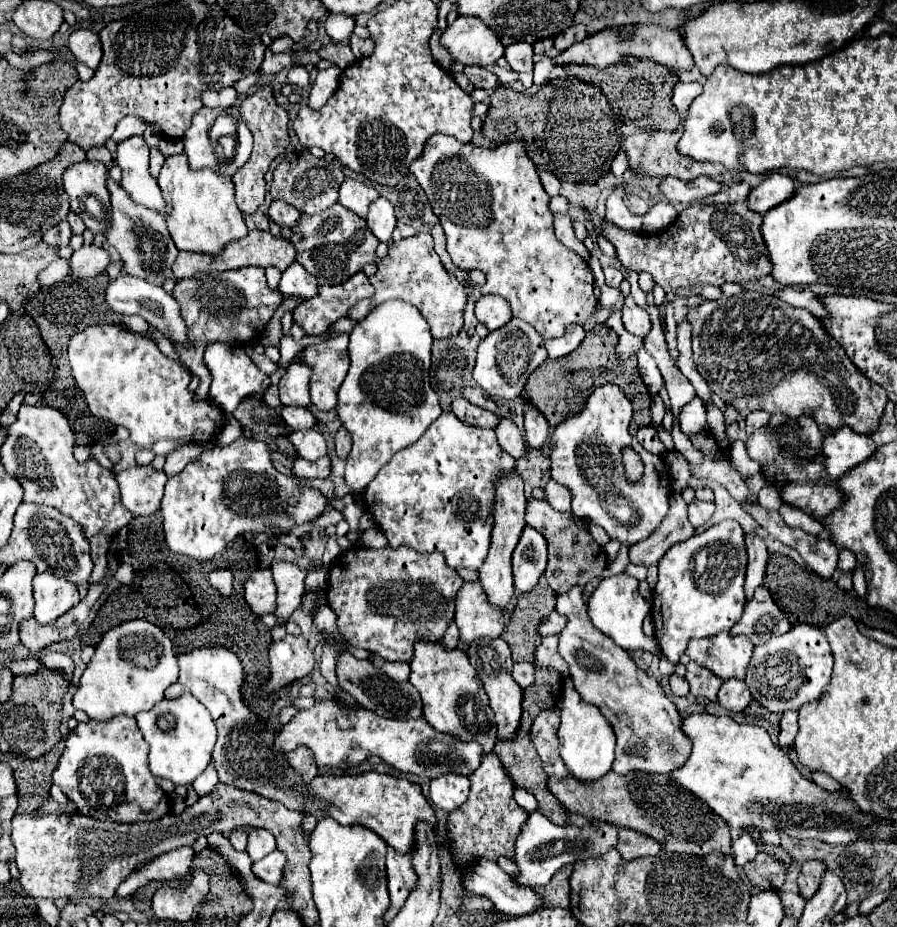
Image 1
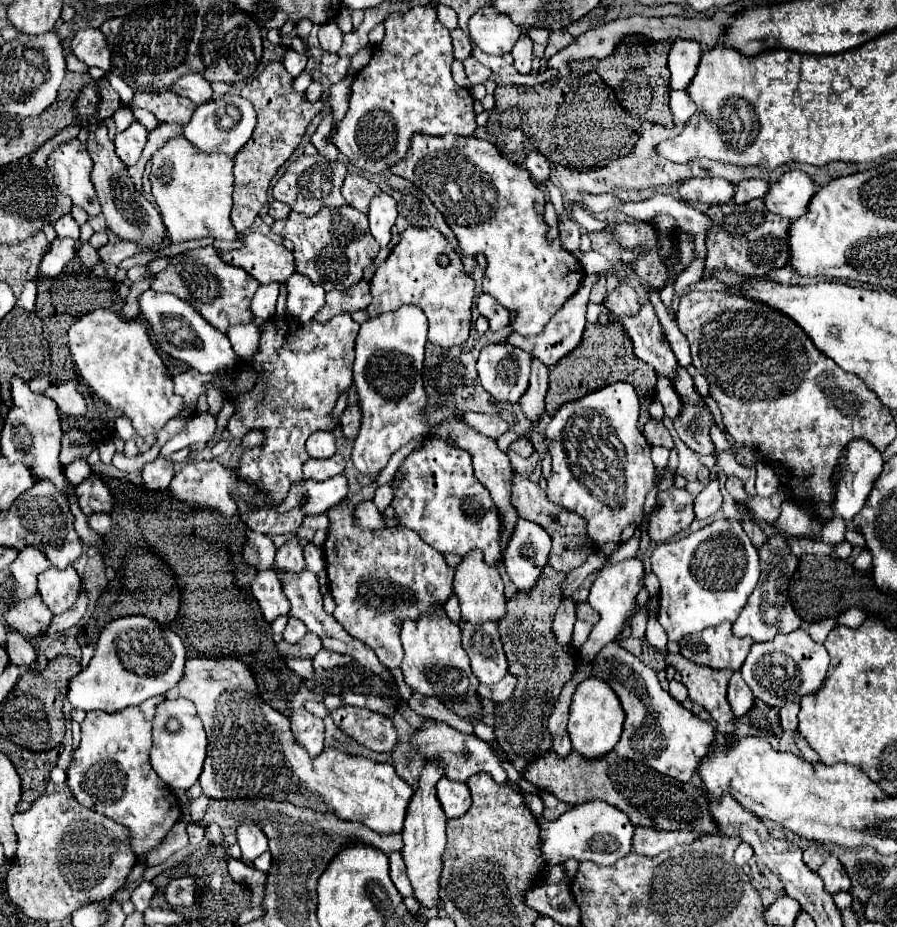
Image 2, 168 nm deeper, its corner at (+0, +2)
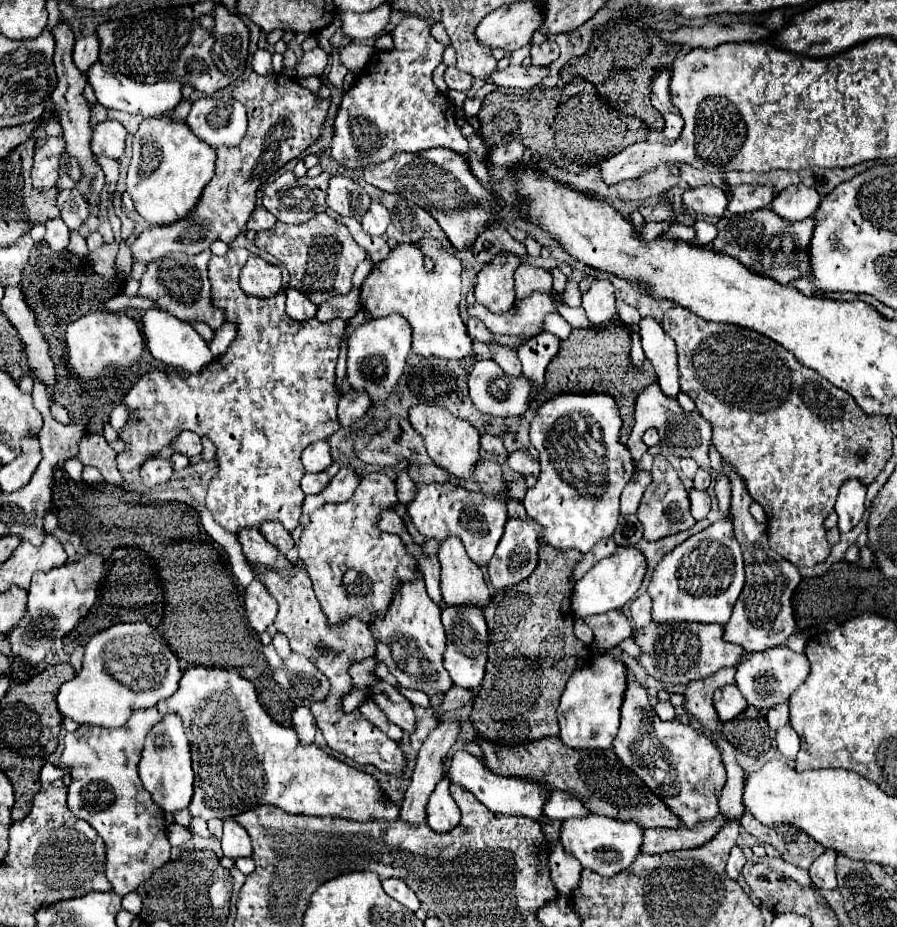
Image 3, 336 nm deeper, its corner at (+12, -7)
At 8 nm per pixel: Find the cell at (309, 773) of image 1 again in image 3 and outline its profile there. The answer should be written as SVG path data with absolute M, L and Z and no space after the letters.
M306 706L296 708L296 712L294 712L292 718L294 718L294 730L298 732L300 742L304 746L312 744L314 742L314 734L316 734L316 720L314 720L310 708L306 708Z

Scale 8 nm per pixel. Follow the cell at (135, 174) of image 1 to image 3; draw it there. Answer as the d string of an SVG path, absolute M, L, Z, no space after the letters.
M104 120L92 128L90 148L94 154L104 154L108 158L122 158L126 128L118 120Z

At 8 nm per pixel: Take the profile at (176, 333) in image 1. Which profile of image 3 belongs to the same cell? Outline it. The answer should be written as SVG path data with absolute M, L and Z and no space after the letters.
M152 308L152 310L146 310L146 314L142 318L142 324L144 324L146 344L148 344L148 348L150 348L150 352L156 360L160 360L168 366L174 366L174 368L182 368L190 374L200 372L202 368L206 368L212 362L214 356L206 348L206 340L188 322L182 322L176 316L164 312L164 310Z

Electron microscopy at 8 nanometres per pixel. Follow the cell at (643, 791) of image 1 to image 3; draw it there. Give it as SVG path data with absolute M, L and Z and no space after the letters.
M476 736L476 744L482 750L484 764L500 776L518 776L530 780L542 780L552 790L562 790L578 798L592 814L602 814L618 820L636 820L642 828L678 828L680 820L674 816L666 804L656 798L646 784L628 770L614 754L608 750L570 750L558 736L546 736L522 746L502 746L496 742L486 742Z

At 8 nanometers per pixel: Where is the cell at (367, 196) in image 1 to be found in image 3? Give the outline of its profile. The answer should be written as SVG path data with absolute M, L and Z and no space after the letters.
M332 176L328 182L326 204L340 216L352 216L358 222L370 208L370 196L366 190L346 176Z

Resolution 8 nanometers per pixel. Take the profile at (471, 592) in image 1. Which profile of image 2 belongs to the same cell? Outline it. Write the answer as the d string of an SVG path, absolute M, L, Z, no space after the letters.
M470 551L462 563L456 569L454 575L454 593L460 601L462 619L470 623L488 623L488 621L500 621L506 613L506 599L504 599L504 583L498 575L498 569L492 565L486 565L482 561L480 551Z

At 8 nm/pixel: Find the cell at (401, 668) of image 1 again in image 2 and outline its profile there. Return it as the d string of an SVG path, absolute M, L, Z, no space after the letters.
M412 689L412 695L410 695L410 699L408 699L408 707L410 707L414 713L422 715L422 717L440 719L440 721L446 721L446 723L454 725L454 727L460 729L460 731L474 733L474 731L472 731L472 723L460 719L456 713L452 713L450 709L446 709L438 699L432 697L432 701L430 701L430 699L422 697L422 695L420 695L418 691L414 691L414 689Z

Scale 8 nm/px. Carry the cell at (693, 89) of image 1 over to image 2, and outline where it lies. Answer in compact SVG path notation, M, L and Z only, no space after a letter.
M670 91L670 109L674 115L676 125L684 125L696 111L694 101L690 99L688 91Z

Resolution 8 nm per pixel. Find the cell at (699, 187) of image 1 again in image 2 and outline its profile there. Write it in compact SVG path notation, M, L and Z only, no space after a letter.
M706 177L706 179L684 179L678 187L680 199L686 203L700 203L700 205L716 205L726 203L734 195L734 185L726 179Z

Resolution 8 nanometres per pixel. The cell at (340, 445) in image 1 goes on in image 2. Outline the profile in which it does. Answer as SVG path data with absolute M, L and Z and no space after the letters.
M352 405L344 411L342 419L340 419L340 427L346 439L352 439L358 435L358 427L360 427L360 409L358 405Z

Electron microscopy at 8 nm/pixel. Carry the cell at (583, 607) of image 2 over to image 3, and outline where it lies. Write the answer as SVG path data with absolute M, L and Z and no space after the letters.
M610 610L606 614L588 616L586 622L594 630L594 638L606 642L606 646L600 646L600 650L606 650L606 652L610 652L622 640L632 636L632 626L628 618L622 614L622 610Z

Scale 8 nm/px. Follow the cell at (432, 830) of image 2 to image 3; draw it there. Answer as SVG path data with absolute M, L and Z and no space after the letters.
M444 718L426 738L426 742L422 744L420 752L418 752L418 758L416 758L416 768L414 768L414 774L412 774L412 780L410 780L410 786L406 790L406 798L404 798L404 804L400 808L400 820L406 820L406 822L426 822L426 804L428 804L428 796L432 794L434 786L444 778L442 776L442 768L444 768L444 760L448 756L448 750L452 748L452 744L456 742L460 734L460 720L450 720L450 718Z

